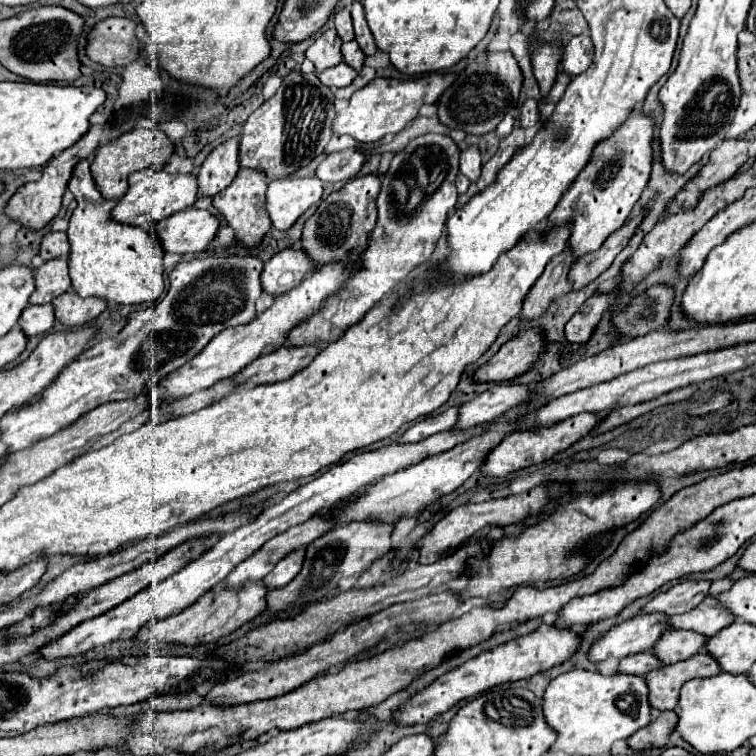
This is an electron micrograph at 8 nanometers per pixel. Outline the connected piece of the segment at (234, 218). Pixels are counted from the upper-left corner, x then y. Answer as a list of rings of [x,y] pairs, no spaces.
[[[238,171],[234,183],[230,183],[226,191],[214,195],[214,207],[226,217],[228,225],[236,231],[236,237],[248,247],[258,245],[272,225],[270,217],[266,215],[266,187],[268,177],[264,177],[262,171]]]

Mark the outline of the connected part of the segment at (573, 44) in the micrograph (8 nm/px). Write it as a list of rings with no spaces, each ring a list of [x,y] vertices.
[[[588,33],[572,37],[562,49],[564,73],[570,75],[570,77],[580,75],[582,71],[586,71],[590,67],[592,55],[594,55],[594,47],[592,47],[592,39],[590,39]]]

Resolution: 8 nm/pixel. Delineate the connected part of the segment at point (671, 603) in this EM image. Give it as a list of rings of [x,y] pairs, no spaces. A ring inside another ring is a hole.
[[[686,579],[674,587],[670,587],[666,593],[656,595],[646,607],[644,613],[662,611],[666,615],[678,615],[694,609],[704,601],[704,597],[710,595],[712,581],[692,581]]]

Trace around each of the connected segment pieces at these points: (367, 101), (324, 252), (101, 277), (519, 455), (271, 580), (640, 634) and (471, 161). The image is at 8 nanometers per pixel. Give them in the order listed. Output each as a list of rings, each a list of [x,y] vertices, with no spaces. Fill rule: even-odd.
[[[432,73],[418,79],[374,79],[374,83],[368,83],[366,87],[358,89],[350,97],[350,105],[336,115],[332,127],[334,135],[346,133],[360,143],[372,143],[382,139],[386,133],[398,133],[406,127],[406,123],[410,123],[418,115],[422,105],[436,103],[440,95],[446,91],[446,87],[454,83],[454,79],[454,73]]]
[[[366,175],[360,179],[350,179],[342,189],[330,193],[326,199],[320,201],[316,213],[306,221],[304,233],[302,233],[302,247],[306,247],[306,253],[316,261],[316,265],[324,265],[334,259],[346,259],[346,255],[352,251],[352,255],[360,255],[368,245],[368,235],[376,225],[376,197],[380,191],[380,177],[378,175]]]
[[[80,161],[74,167],[68,189],[74,193],[78,203],[66,231],[70,241],[72,289],[80,297],[94,295],[122,305],[156,301],[164,291],[164,251],[160,239],[146,229],[112,219],[112,209],[118,199],[102,197],[90,173],[90,161]]]
[[[602,411],[602,413],[582,413],[582,415],[576,415],[572,419],[566,419],[566,421],[560,421],[552,427],[538,427],[534,431],[514,431],[510,435],[506,435],[506,439],[502,439],[484,459],[482,463],[482,477],[508,477],[510,473],[514,471],[520,471],[524,467],[530,467],[530,465],[538,465],[538,463],[544,463],[548,461],[550,457],[554,457],[556,453],[568,449],[570,445],[574,445],[580,437],[588,435],[592,431],[592,427],[602,419],[606,417],[608,411]]]
[[[296,549],[290,555],[286,555],[284,559],[280,559],[276,563],[276,567],[270,571],[270,575],[266,575],[264,585],[268,589],[278,589],[284,587],[286,583],[290,583],[294,579],[294,575],[300,571],[304,561],[304,549]]]
[[[636,615],[630,621],[612,627],[598,643],[590,649],[590,661],[604,661],[608,657],[628,657],[642,651],[650,651],[662,633],[670,631],[666,627],[666,615]]]
[[[466,147],[460,153],[460,173],[466,175],[470,183],[474,183],[480,177],[480,167],[482,167],[480,151],[476,147]]]

